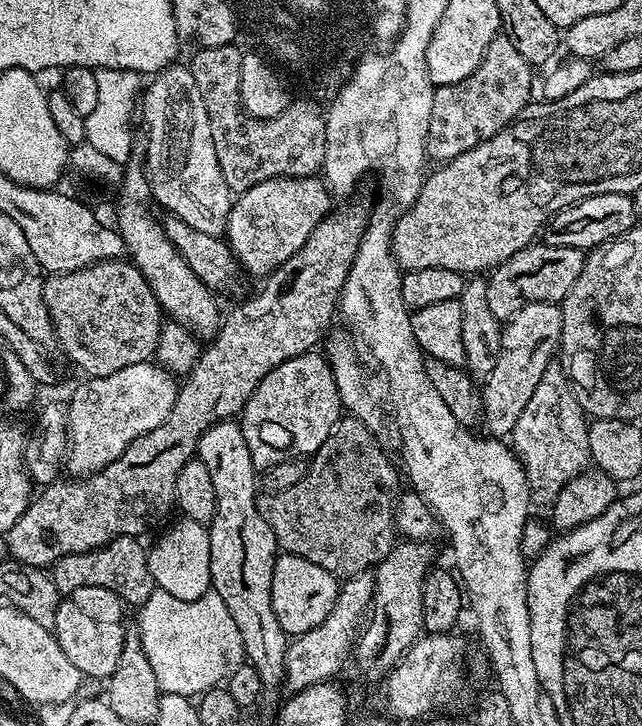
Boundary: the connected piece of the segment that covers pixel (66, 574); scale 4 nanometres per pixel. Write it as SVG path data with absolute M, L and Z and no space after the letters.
M120 536L117 540L111 540L109 544L103 544L89 552L62 557L50 568L54 586L65 593L78 590L82 586L102 586L102 590L118 594L125 605L144 604L154 591L154 585L148 565L148 553L145 545L140 545L140 542L135 536Z

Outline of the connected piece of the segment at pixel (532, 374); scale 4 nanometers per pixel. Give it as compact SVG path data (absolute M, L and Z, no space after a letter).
M534 302L522 306L520 312L512 315L511 320L503 325L502 346L498 362L488 379L482 384L482 428L492 438L511 437L518 417L526 410L542 374L546 374L549 364L553 363L560 347L562 314L560 304Z

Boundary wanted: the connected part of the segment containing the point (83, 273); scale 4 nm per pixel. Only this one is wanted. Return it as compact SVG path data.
M127 259L99 260L89 268L49 275L44 282L44 301L52 320L55 343L60 343L61 350L85 372L85 377L114 374L114 370L153 359L162 327L162 309L146 278Z

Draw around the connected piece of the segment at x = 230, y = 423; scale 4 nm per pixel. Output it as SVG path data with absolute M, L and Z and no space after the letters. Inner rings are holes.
M235 419L219 420L202 434L198 441L198 459L210 470L210 479L214 482L214 498L216 509L214 518L208 528L210 538L210 578L211 591L217 592L226 602L226 610L230 610L230 618L234 618L234 626L238 626L238 634L242 634L242 646L245 657L256 667L260 683L265 689L281 687L284 680L284 659L288 653L290 637L282 630L272 605L272 571L276 565L278 545L276 536L264 520L261 505L256 505L258 493L258 469L252 465L250 446L246 446L246 438L242 434L239 423Z

